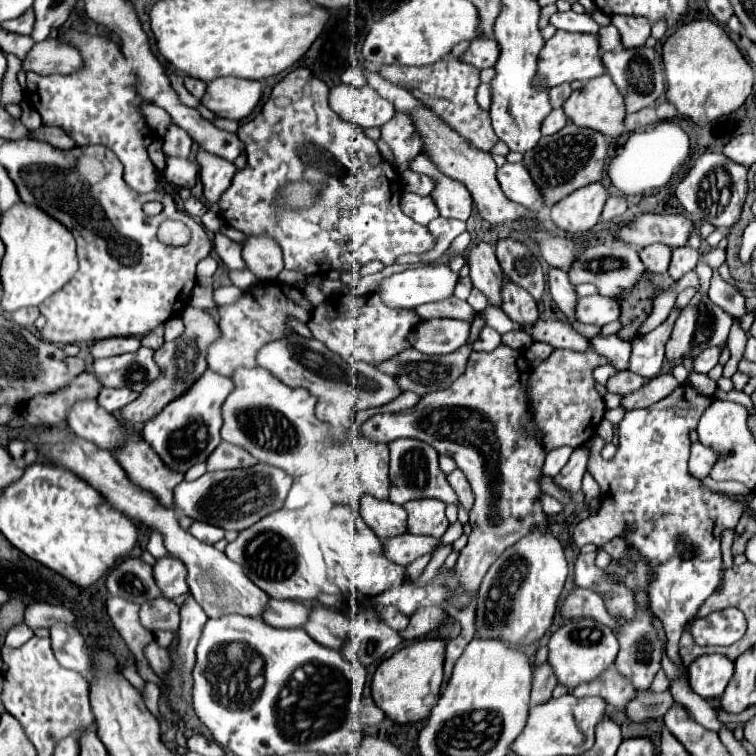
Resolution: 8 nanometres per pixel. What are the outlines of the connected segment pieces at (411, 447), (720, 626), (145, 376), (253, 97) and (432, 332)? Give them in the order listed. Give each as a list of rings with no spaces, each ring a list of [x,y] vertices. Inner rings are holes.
[[[399,438],[389,444],[389,450],[391,450],[391,468],[389,468],[389,480],[391,480],[389,500],[391,502],[405,504],[409,500],[421,500],[421,498],[437,498],[445,504],[455,502],[455,492],[449,486],[445,474],[439,470],[439,464],[437,464],[439,454],[431,446],[423,444],[421,440]]]
[[[727,608],[703,618],[693,618],[687,624],[687,630],[699,646],[729,646],[745,634],[745,628],[745,616],[737,608]]]
[[[143,346],[133,354],[95,360],[91,372],[101,386],[131,388],[135,392],[141,392],[151,380],[155,380],[155,376],[159,376],[159,368],[153,362],[153,350]]]
[[[229,76],[227,80],[213,80],[207,86],[207,92],[201,102],[215,116],[239,122],[253,114],[261,96],[263,96],[261,82]]]
[[[453,318],[421,320],[409,334],[409,344],[429,356],[449,354],[465,346],[469,338],[469,322]]]

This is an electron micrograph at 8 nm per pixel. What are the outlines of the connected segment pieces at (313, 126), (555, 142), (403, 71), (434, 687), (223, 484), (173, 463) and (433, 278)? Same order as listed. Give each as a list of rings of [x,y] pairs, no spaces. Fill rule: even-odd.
[[[297,68],[297,70],[289,72],[289,74],[273,88],[271,98],[265,102],[263,110],[261,110],[251,122],[243,124],[243,126],[239,128],[237,136],[239,136],[239,140],[245,144],[245,150],[247,150],[247,166],[245,166],[243,170],[237,170],[237,174],[233,176],[231,186],[227,188],[227,192],[225,192],[225,194],[221,196],[221,200],[219,200],[219,208],[221,208],[221,218],[223,218],[223,222],[225,222],[227,226],[233,226],[233,228],[241,230],[245,235],[273,236],[273,238],[279,242],[281,250],[283,250],[285,270],[295,270],[295,272],[301,272],[301,274],[305,274],[305,276],[313,276],[313,274],[319,274],[319,272],[321,272],[321,274],[327,274],[329,270],[349,270],[349,268],[353,268],[353,266],[361,266],[361,264],[367,264],[367,262],[371,262],[371,260],[381,260],[385,266],[391,266],[391,264],[393,264],[399,256],[403,256],[403,254],[421,254],[421,252],[427,252],[427,250],[433,246],[431,234],[427,232],[425,226],[413,222],[413,220],[411,220],[409,216],[405,216],[405,214],[401,212],[401,208],[399,208],[399,198],[401,198],[401,194],[403,194],[401,174],[399,174],[389,162],[385,162],[385,160],[381,158],[375,142],[369,140],[369,138],[363,134],[363,128],[357,126],[357,124],[351,124],[351,134],[349,134],[349,136],[347,136],[347,132],[345,132],[345,138],[343,138],[343,132],[341,132],[339,142],[329,142],[329,144],[321,146],[321,104],[329,104],[327,98],[329,98],[329,86],[327,86],[323,80],[315,78],[307,68]],[[301,178],[307,178],[307,180],[315,180],[315,182],[323,182],[323,184],[325,184],[325,190],[323,190],[321,200],[317,202],[317,206],[315,206],[313,210],[279,214],[279,212],[273,208],[275,192],[277,192],[281,186],[285,186],[289,180],[301,180]]]
[[[567,124],[563,128],[563,132],[557,132],[555,136],[541,138],[539,144],[531,152],[525,154],[523,162],[525,162],[527,170],[531,172],[535,184],[539,184],[539,188],[547,200],[547,206],[553,206],[555,202],[559,202],[567,194],[579,190],[581,186],[601,180],[611,142],[613,140],[609,136],[589,130],[589,128],[577,128],[575,124]]]
[[[439,60],[437,64],[419,66],[419,68],[403,68],[403,66],[381,68],[379,74],[391,84],[407,88],[411,94],[421,98],[423,104],[433,108],[435,114],[439,114],[447,124],[451,124],[461,136],[465,136],[465,140],[471,140],[471,144],[475,144],[477,148],[483,148],[485,152],[489,152],[499,142],[499,138],[491,128],[489,112],[481,110],[475,100],[475,90],[481,84],[477,68],[471,68],[469,64],[463,64],[457,60],[449,60],[449,62]]]
[[[427,638],[423,642],[411,642],[403,650],[395,652],[383,660],[371,682],[371,696],[375,704],[397,724],[419,722],[429,716],[429,710],[439,700],[441,680],[443,680],[443,662],[445,662],[443,638]]]
[[[257,464],[255,468],[241,468],[241,470],[219,470],[207,472],[205,476],[187,482],[183,480],[175,488],[175,508],[181,510],[185,516],[207,522],[225,530],[245,530],[265,518],[267,514],[279,510],[293,486],[293,478],[271,466],[271,464]]]
[[[207,370],[205,376],[201,376],[201,380],[191,386],[191,392],[187,392],[187,396],[181,396],[179,400],[167,404],[167,408],[163,408],[163,412],[155,416],[155,420],[149,420],[145,424],[141,436],[159,454],[167,468],[185,474],[191,466],[209,458],[209,454],[221,442],[221,404],[229,396],[231,388],[231,378]]]
[[[449,266],[409,268],[383,278],[375,292],[391,308],[415,308],[425,302],[449,298],[459,276]]]

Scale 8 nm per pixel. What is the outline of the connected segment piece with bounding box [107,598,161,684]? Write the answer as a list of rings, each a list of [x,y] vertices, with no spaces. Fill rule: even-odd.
[[[109,598],[107,600],[107,612],[109,612],[113,626],[123,636],[125,644],[131,648],[133,656],[139,660],[139,674],[147,682],[159,684],[161,682],[159,676],[149,668],[149,664],[143,656],[143,646],[153,640],[153,634],[147,632],[147,628],[143,628],[139,624],[139,606],[125,600],[125,598]]]

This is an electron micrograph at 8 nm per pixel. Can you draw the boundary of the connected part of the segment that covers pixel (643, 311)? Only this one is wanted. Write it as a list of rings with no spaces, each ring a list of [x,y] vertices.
[[[647,274],[641,276],[637,286],[627,294],[627,296],[619,296],[619,308],[621,308],[621,316],[619,322],[623,322],[623,328],[617,332],[619,338],[623,340],[633,340],[635,330],[647,320],[647,316],[651,314],[651,298],[653,292],[659,288],[669,288],[673,284],[673,278],[669,274]]]

